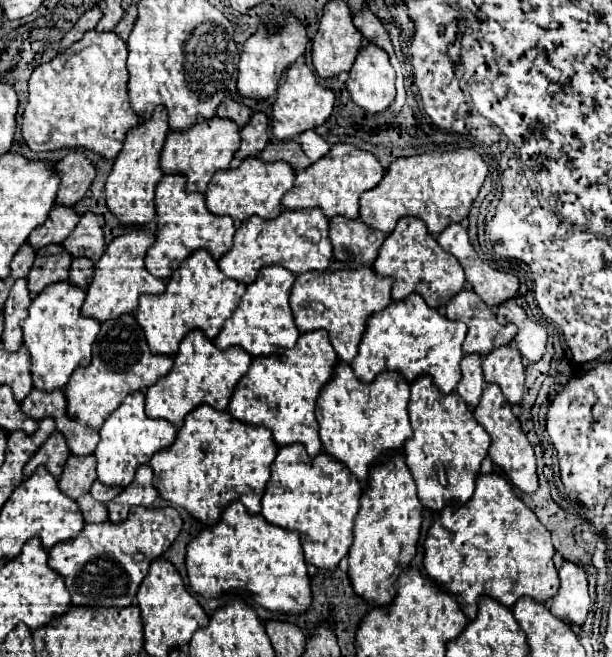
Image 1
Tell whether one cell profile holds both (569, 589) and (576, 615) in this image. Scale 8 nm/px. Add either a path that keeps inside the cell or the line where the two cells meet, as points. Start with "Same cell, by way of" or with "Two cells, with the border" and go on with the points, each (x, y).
Same cell, by way of (573, 602)

